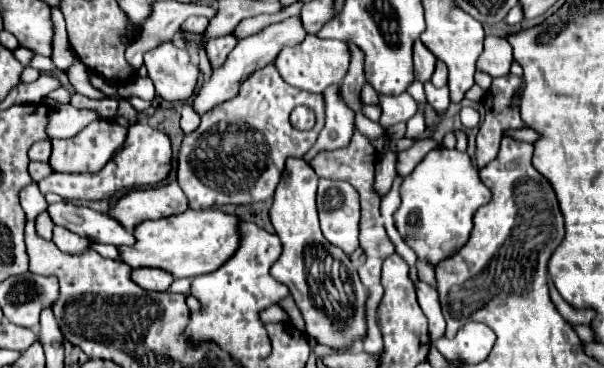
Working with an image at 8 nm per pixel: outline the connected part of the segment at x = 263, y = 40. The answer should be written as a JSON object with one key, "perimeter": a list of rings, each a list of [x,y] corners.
{"perimeter":[[[292,17],[292,19],[286,19],[282,23],[274,23],[266,29],[262,29],[260,33],[256,35],[250,35],[242,41],[238,41],[238,45],[232,49],[226,65],[222,69],[216,69],[212,73],[212,77],[208,81],[204,81],[204,85],[196,91],[194,95],[194,101],[192,101],[192,107],[198,115],[204,115],[208,113],[214,105],[220,105],[224,101],[228,101],[230,97],[238,95],[238,89],[240,85],[256,71],[264,69],[266,65],[270,65],[274,61],[274,57],[278,57],[278,53],[284,49],[284,47],[292,47],[296,45],[298,41],[302,41],[302,37],[306,37],[304,29],[302,29],[302,23],[298,21],[298,17]]]}

